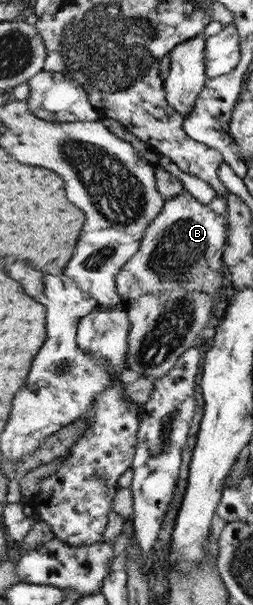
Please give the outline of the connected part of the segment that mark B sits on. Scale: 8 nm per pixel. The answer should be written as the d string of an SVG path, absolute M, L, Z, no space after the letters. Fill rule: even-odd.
M186 191L166 201L159 216L148 226L140 250L118 276L119 294L124 304L147 294L185 289L189 293L199 291L213 298L215 315L223 278L219 271L209 268L208 259L223 248L225 238L225 216L217 214L207 203Z

